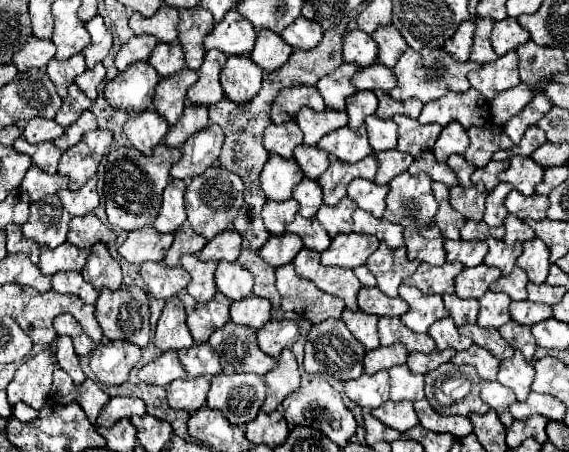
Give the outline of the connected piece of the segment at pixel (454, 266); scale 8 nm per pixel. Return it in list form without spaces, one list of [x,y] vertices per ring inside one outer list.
[[[455,261],[453,263],[445,263],[441,267],[433,267],[433,265],[421,263],[417,267],[417,271],[405,283],[417,287],[425,295],[431,295],[431,293],[437,293],[437,295],[453,293],[455,291],[453,281],[461,273],[461,269],[463,269],[463,265],[459,265]]]

